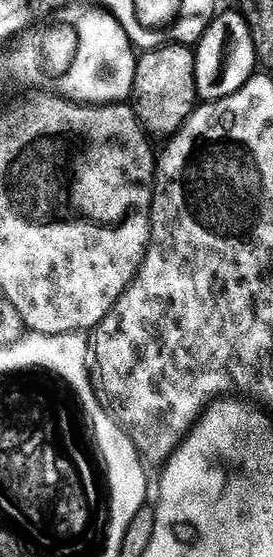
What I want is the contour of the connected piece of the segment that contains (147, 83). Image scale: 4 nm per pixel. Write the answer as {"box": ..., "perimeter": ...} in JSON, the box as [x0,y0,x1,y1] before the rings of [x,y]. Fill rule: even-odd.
{"box":[133,45,200,135],"perimeter":[[[161,45],[159,49],[145,50],[139,56],[136,67],[136,79],[134,80],[133,100],[138,100],[136,112],[143,126],[151,134],[166,132],[166,135],[177,132],[189,117],[194,114],[194,110],[200,104],[198,96],[198,84],[196,83],[196,59],[195,50],[189,45]]]}

